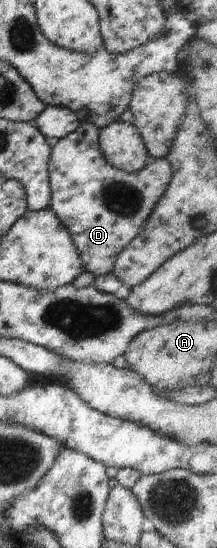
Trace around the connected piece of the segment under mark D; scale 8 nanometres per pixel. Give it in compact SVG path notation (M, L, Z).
M88 121L80 122L78 129L59 139L51 147L47 170L51 189L49 208L72 236L76 253L85 271L95 276L102 276L112 273L116 256L142 231L156 203L168 189L172 179L172 167L164 158L152 159L140 171L130 173L122 171L104 159L102 151L98 149L98 135L100 135L99 127Z

